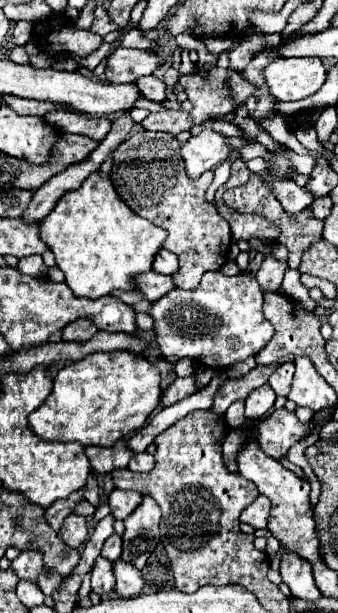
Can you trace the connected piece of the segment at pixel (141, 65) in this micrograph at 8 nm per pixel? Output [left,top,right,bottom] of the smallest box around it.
[106,47,166,83]

